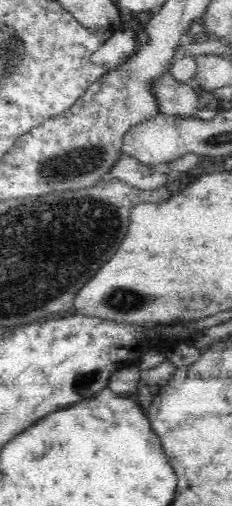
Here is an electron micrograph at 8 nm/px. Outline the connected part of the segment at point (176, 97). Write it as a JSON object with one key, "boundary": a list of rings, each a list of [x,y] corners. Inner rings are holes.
{"boundary":[[[164,72],[160,78],[156,78],[152,82],[152,93],[158,101],[158,112],[168,115],[168,116],[178,116],[178,117],[194,117],[196,112],[200,110],[198,108],[198,96],[194,93],[193,84],[184,84],[183,82],[178,82],[175,76],[168,72]]]}

